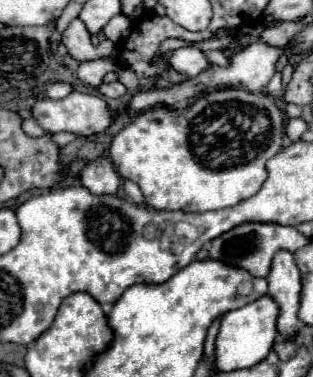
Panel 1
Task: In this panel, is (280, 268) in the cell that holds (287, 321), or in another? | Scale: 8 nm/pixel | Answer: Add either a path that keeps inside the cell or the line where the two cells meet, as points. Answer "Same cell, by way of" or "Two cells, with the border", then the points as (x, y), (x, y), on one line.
Same cell, by way of (290, 301)

